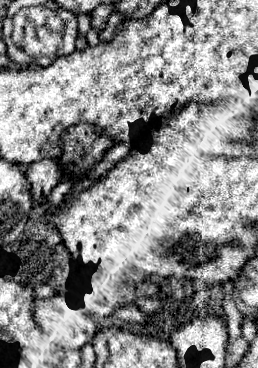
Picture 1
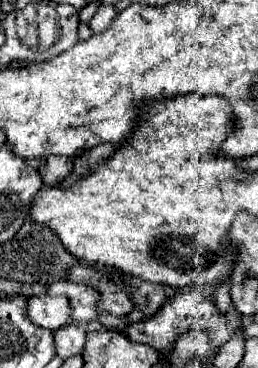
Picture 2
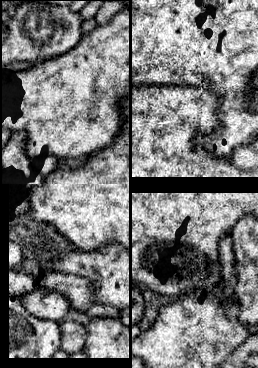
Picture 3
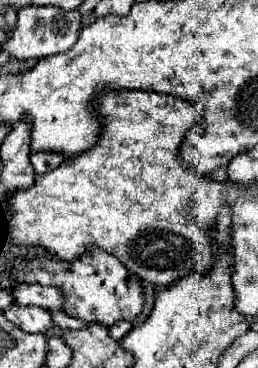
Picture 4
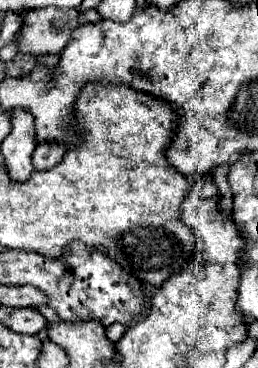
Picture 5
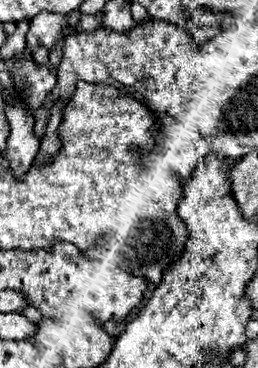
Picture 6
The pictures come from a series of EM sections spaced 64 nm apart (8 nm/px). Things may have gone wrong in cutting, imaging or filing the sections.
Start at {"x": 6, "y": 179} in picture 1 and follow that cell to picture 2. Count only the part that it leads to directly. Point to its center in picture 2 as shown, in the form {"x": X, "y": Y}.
{"x": 14, "y": 184}

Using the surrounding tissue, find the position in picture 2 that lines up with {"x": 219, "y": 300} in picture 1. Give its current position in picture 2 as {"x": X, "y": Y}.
{"x": 215, "y": 305}

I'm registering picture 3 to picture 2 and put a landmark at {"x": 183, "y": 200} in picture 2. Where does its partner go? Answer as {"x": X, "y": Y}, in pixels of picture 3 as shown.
{"x": 186, "y": 209}

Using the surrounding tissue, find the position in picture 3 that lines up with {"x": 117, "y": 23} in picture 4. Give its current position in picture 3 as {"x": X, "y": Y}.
{"x": 119, "y": 24}

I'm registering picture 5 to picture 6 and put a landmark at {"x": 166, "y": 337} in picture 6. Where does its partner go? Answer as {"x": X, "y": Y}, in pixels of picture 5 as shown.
{"x": 164, "y": 341}

